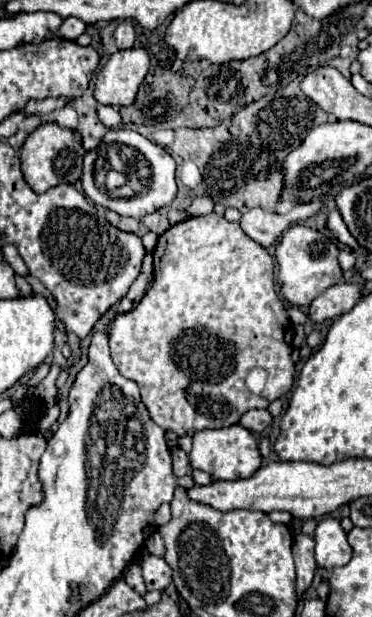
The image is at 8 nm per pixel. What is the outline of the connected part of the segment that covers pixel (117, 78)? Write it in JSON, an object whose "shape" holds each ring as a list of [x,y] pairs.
{"shape":[[[144,48],[118,50],[96,74],[94,98],[100,104],[130,106],[148,74],[148,68],[150,58]]]}

